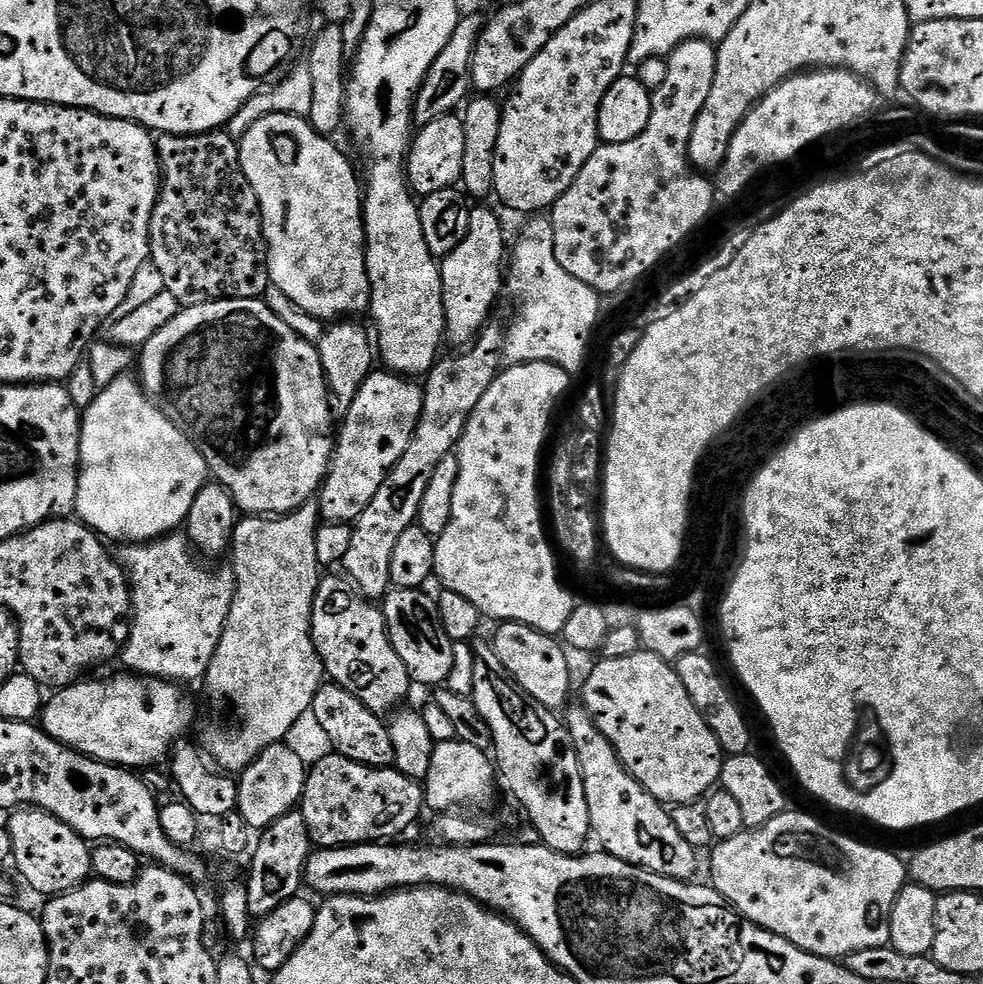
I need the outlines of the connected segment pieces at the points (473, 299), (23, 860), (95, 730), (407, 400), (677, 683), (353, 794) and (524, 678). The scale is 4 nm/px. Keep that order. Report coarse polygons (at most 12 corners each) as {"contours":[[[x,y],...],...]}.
{"contours":[[[473,207],[439,261],[444,340],[460,350],[506,284],[500,220]],[[31,806],[6,821],[12,860],[44,898],[93,875],[89,841]],[[139,674],[53,691],[47,736],[148,770],[196,712],[179,683]],[[376,370],[342,417],[321,517],[351,525],[406,454],[424,401]],[[653,652],[600,660],[584,709],[654,799],[690,804],[726,756]],[[327,754],[307,769],[317,849],[392,842],[425,811],[394,766]],[[501,623],[490,643],[508,679],[536,704],[569,703],[565,645]]]}

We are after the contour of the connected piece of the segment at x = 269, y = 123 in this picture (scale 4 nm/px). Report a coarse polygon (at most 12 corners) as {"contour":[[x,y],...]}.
{"contour":[[305,117],[239,137],[268,279],[367,313],[362,184]]}

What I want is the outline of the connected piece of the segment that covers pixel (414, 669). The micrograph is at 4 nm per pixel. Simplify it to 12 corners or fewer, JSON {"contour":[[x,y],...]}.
{"contour":[[418,588],[382,597],[386,630],[419,684],[440,686],[454,641]]}

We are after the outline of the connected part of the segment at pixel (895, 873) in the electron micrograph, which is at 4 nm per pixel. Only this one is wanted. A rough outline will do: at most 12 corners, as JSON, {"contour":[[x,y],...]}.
{"contour":[[804,812],[719,841],[711,887],[815,956],[885,947],[910,876]]}

